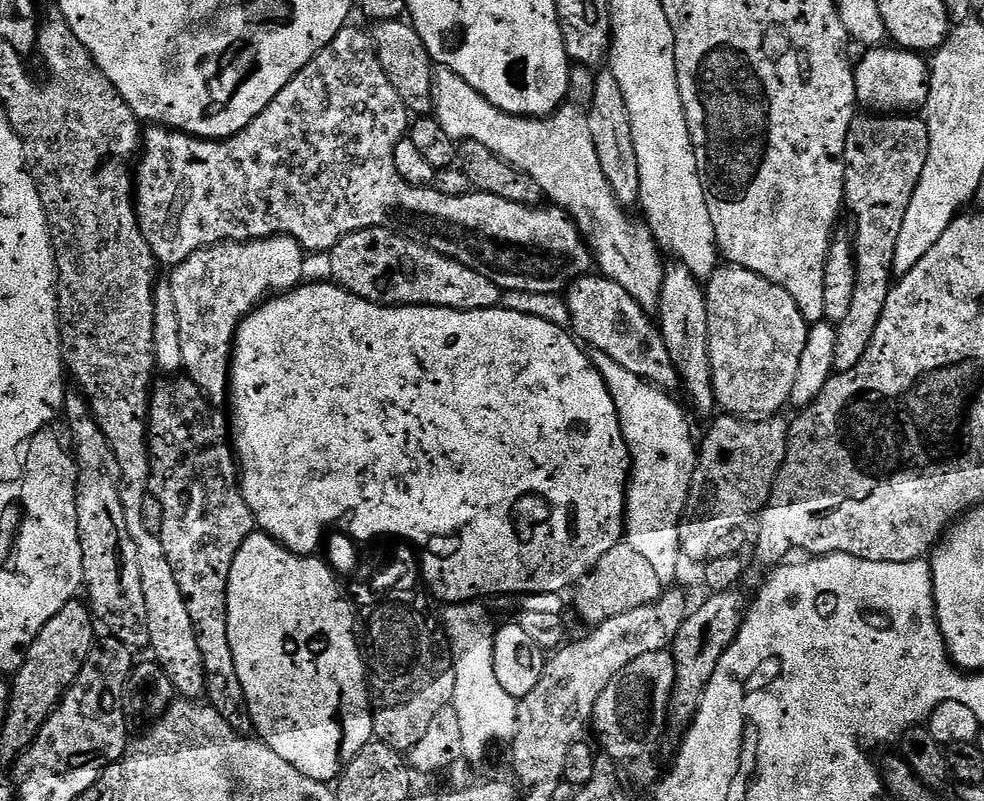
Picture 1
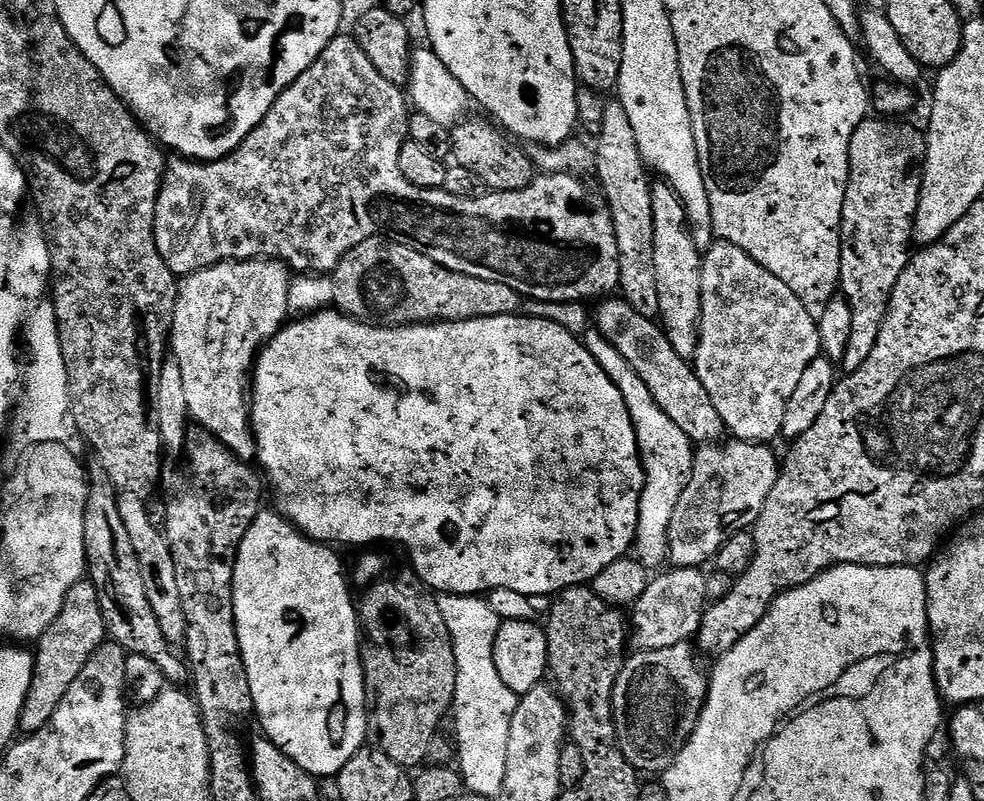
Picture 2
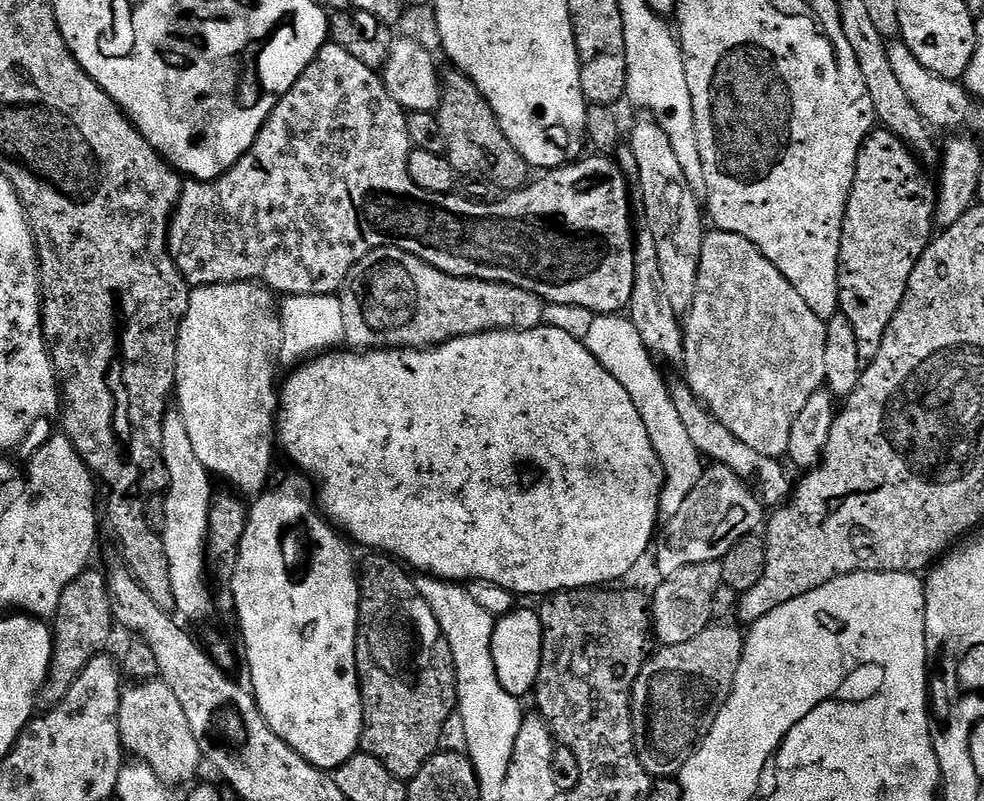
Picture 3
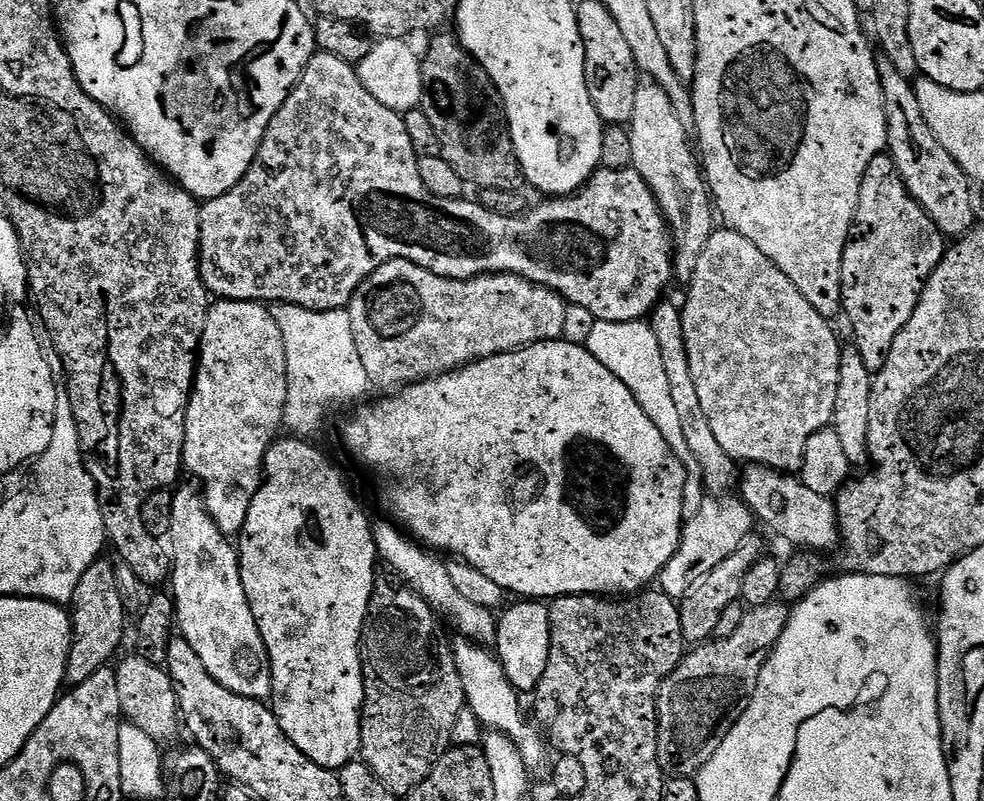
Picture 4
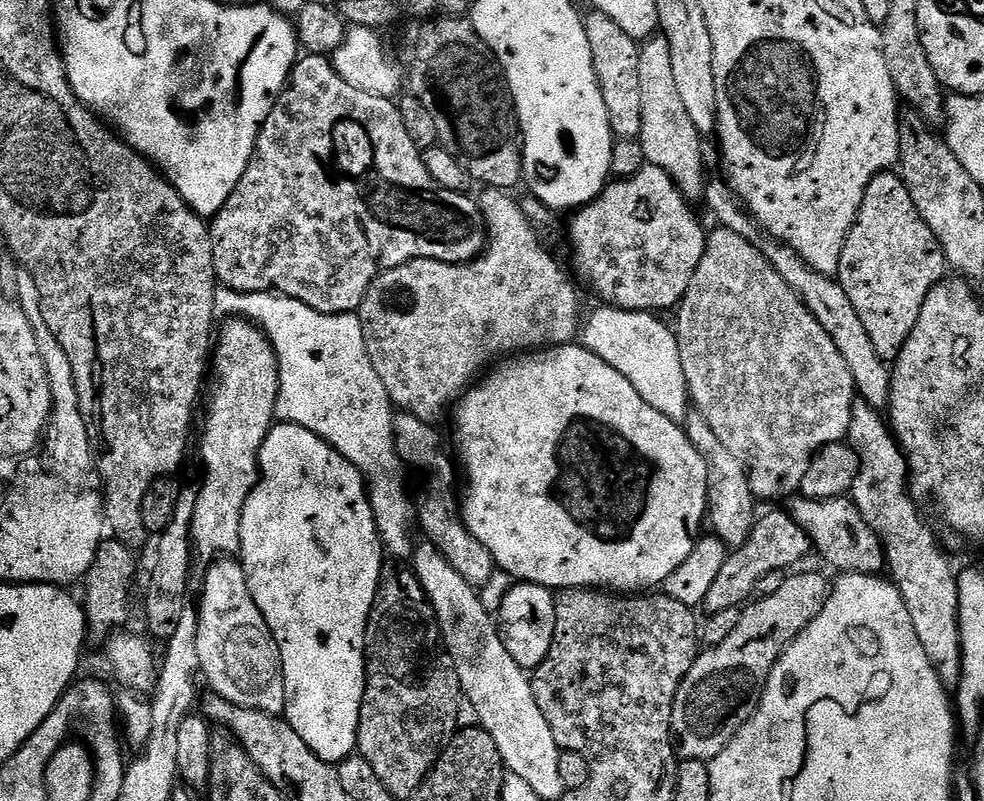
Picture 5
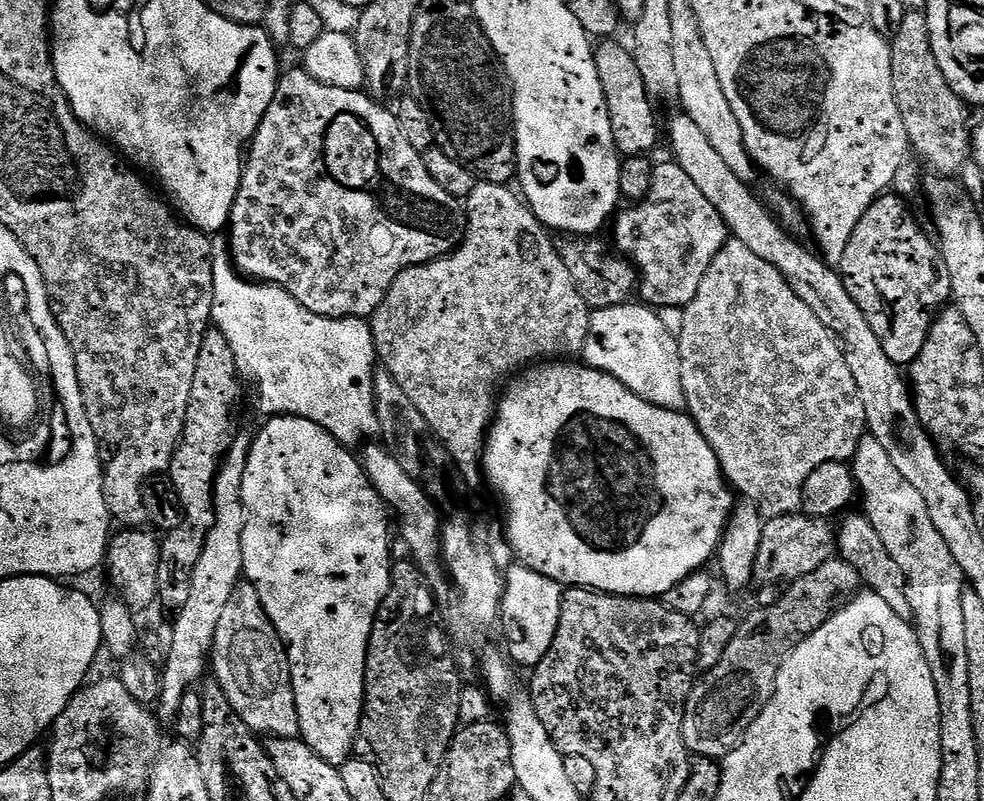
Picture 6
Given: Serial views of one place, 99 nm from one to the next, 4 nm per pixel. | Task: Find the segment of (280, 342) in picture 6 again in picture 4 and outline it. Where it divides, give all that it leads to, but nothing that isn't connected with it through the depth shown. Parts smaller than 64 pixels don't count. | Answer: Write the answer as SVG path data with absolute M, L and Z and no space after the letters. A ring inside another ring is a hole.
M280 302L275 305L274 315L284 335L288 367L284 422L287 431L292 431L289 433L308 438L323 426L328 400L365 399L363 396L370 387L366 366L358 358L358 342L354 342L350 314L343 307L328 306L321 310ZM376 522L372 525L372 537L374 538L377 557L383 563L385 560L397 572L393 573L409 588L415 588L429 604L439 609L445 617L448 615L452 619L453 626L460 631L463 637L477 642L495 641L498 620L493 609L470 602L465 595L460 594L458 588L454 586L453 579L450 578L447 563L444 560L440 561L436 557L439 555L435 551L414 542L413 537L407 531L401 530L395 523L392 524Z

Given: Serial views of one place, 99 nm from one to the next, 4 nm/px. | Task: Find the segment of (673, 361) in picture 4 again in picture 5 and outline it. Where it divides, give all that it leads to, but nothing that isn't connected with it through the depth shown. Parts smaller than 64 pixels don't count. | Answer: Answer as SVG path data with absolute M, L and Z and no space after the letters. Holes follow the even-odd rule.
M689 411L688 417L682 421L682 427L694 442L694 450L702 454L702 462L706 462L706 482L708 483L708 511L706 513L706 524L711 535L718 537L729 549L741 548L750 538L752 528L758 519L758 501L756 495L750 490L748 471L726 450L726 446L719 440L718 434L710 430L710 422L702 418L698 411Z

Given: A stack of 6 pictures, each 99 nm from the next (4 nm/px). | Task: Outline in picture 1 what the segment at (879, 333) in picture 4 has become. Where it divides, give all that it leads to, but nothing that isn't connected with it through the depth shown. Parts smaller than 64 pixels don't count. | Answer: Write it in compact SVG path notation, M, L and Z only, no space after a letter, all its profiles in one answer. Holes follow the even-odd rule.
M860 114L848 127L844 151L844 198L847 211L852 211L856 219L856 285L854 302L850 302L846 318L835 325L836 372L849 372L862 362L878 326L878 318L882 318L886 298L894 283L894 246L898 246L902 218L906 218L906 206L910 206L918 178L922 178L929 150L928 121L912 114Z

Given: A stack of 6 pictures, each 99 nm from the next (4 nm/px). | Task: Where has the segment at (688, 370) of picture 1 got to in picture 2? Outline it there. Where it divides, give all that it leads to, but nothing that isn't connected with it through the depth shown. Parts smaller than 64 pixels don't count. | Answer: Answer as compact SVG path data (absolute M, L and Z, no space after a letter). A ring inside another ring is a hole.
M656 182L652 185L652 209L654 210L654 278L658 282L658 306L660 307L659 323L662 325L666 338L670 338L670 346L678 350L678 354L683 360L691 361L696 355L696 347L700 341L700 315L702 314L702 254L696 248L696 243L692 237L692 229L688 226L688 215L684 209L684 204L678 198L678 194L670 185L663 182Z

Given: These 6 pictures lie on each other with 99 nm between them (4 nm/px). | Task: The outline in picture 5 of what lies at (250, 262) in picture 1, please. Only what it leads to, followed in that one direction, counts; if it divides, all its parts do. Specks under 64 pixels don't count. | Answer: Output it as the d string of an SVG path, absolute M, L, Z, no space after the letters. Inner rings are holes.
M228 318L223 321L224 325L219 325L218 335L214 340L214 351L210 356L210 368L214 373L216 371L216 385L212 388L212 397L208 400L208 417L204 420L204 438L200 442L200 456L204 459L204 485L200 488L200 493L196 496L196 505L190 511L190 527L192 530L192 547L195 555L200 556L207 562L215 561L217 558L232 558L240 550L240 527L242 526L242 510L246 506L246 498L254 490L256 481L260 479L260 451L266 442L268 432L276 420L276 403L278 402L278 390L280 389L280 371L278 370L278 358L272 348L271 342L260 327L253 324L250 320L243 318Z

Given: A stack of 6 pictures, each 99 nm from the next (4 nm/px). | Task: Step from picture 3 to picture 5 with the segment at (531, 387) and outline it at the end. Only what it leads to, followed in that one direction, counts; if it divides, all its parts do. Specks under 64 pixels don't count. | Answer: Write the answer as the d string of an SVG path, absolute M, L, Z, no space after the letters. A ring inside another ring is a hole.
M580 342L525 352L505 359L496 367L479 382L473 383L454 408L456 448L460 451L458 464L463 479L464 476L468 479L468 488L472 491L466 493L464 498L462 496L462 519L470 534L490 552L495 567L500 572L509 572L513 581L540 584L543 588L553 590L590 588L636 594L641 590L655 589L652 588L655 584L656 587L663 585L664 580L670 578L670 574L674 574L674 570L678 570L686 558L690 558L696 541L701 539L700 527L705 527L708 511L706 462L702 462L702 454L694 450L694 442L690 442L683 427L675 420L668 420L666 414L658 414L658 410L654 410L654 406L650 406L650 402L646 402L646 398L642 398L634 386L630 386L625 376L618 374L614 366L598 358L598 354Z

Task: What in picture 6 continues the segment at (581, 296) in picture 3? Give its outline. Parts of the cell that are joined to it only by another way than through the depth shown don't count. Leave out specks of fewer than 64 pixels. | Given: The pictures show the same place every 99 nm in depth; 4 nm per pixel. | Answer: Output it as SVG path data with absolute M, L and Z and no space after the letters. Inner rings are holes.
M300 66L290 69L289 72L287 69L281 75L276 81L274 102L270 102L247 149L238 194L234 198L234 206L228 219L226 239L237 272L257 282L267 282L275 284L277 288L284 288L299 304L306 306L306 310L319 316L371 318L378 310L382 298L386 298L394 278L398 278L400 272L412 268L415 264L429 264L440 256L448 255L463 240L464 232L468 228L465 205L450 194L446 194L446 190L442 190L442 186L438 186L438 182L430 178L422 153L414 150L410 142L406 142L406 134L402 134L402 126L398 126L395 111L391 107L383 108L380 104L383 103L373 98L367 91L339 89L338 86L323 84ZM674 162L657 163L649 192L628 207L630 208L625 212L623 209L615 217L614 248L632 261L638 273L639 299L656 310L662 307L685 308L694 298L694 294L698 294L698 286L702 286L702 278L706 270L710 270L710 262L714 262L718 250L722 250L724 243L730 239L726 222L722 222L722 214L718 214L718 210L714 210L712 203L703 196L702 190L694 186L694 181L686 175L686 170L682 170L682 166ZM660 268L668 268L668 280L660 280L664 276Z

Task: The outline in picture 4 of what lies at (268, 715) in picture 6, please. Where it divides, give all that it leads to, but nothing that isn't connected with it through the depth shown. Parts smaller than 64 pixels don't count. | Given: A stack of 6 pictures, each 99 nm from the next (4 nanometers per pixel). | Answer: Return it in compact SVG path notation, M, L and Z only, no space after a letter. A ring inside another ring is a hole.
M183 484L172 493L174 518L170 533L170 595L179 633L194 646L198 658L218 683L243 696L271 701L270 658L242 586L237 545L218 530L204 505L201 489Z

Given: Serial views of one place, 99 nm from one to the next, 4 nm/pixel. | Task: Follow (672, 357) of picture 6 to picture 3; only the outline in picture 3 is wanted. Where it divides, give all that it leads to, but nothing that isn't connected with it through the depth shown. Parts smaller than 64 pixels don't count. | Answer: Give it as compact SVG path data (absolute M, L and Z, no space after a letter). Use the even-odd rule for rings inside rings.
M600 314L589 320L592 321L588 324L588 333L582 336L582 343L610 375L618 378L618 382L622 382L662 462L664 490L660 495L660 519L666 522L674 518L674 514L678 514L682 502L686 502L694 486L698 486L700 476L706 467L705 461L694 446L694 442L690 442L690 434L682 422L682 414L678 414L678 406L672 401L669 381L664 381L663 374L656 369L657 361L642 342L642 334L638 334L631 319L624 314Z

